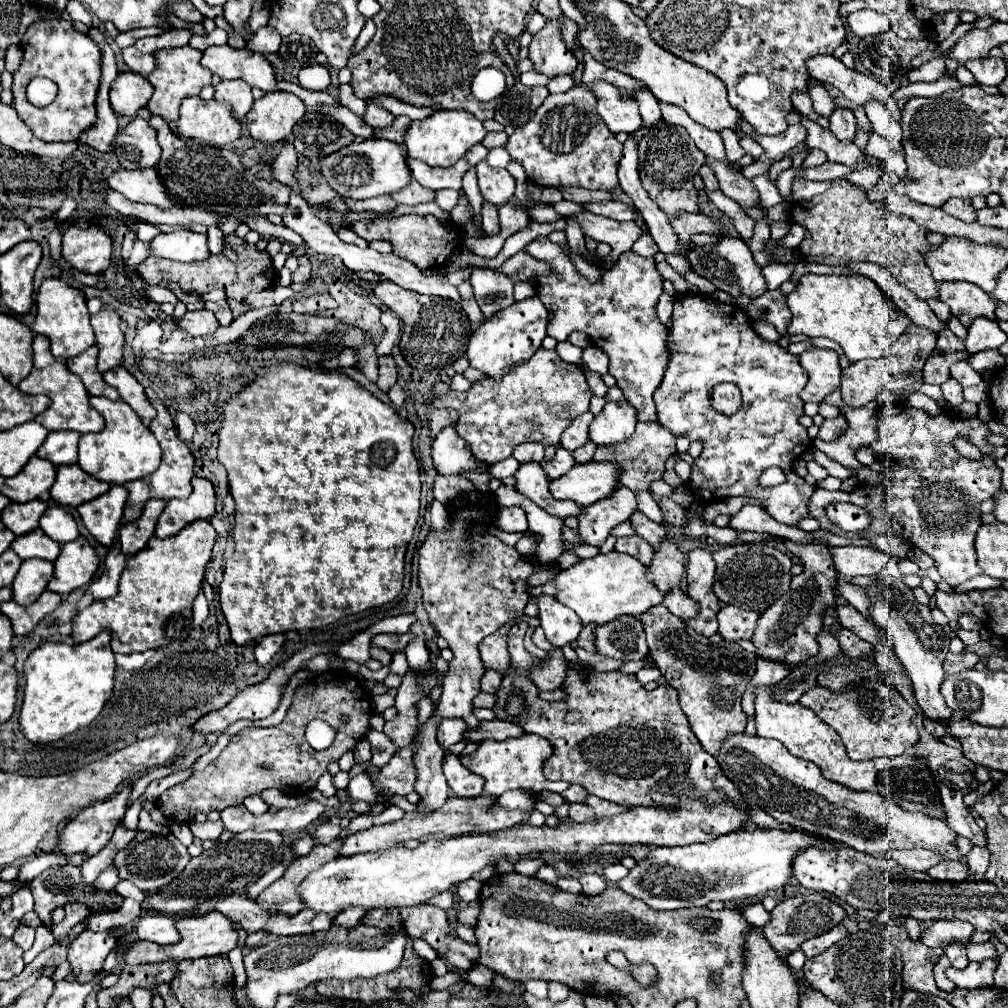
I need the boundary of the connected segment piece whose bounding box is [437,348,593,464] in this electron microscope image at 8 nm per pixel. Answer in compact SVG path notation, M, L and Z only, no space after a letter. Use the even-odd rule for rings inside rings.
M539 348L535 356L523 364L513 366L501 380L483 378L471 386L469 392L455 392L451 390L447 396L437 398L437 406L455 408L459 412L459 420L455 422L455 430L463 440L471 446L471 452L477 460L483 460L487 464L497 464L503 458L509 458L513 448L521 444L523 440L537 440L543 446L559 444L561 434L565 428L583 412L589 410L589 398L593 396L586 376L581 366L569 364L557 356L557 350L545 350Z

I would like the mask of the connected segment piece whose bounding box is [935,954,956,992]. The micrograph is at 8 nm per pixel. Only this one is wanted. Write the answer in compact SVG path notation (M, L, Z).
M943 954L941 958L939 958L939 962L935 964L935 982L939 990L943 990L943 992L953 992L955 990L955 985L945 976L945 970L949 968L951 964L949 964L949 958Z

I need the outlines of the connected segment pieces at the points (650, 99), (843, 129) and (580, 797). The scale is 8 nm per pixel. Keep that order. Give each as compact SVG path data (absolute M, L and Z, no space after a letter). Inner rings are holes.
M647 86L637 90L637 92L633 92L633 98L637 100L639 112L641 112L643 120L645 120L643 126L649 126L649 124L653 124L653 122L657 122L661 118L659 116L659 102L655 100L655 96L649 92Z
M837 108L831 116L831 132L837 136L837 140L853 144L855 142L855 134L857 134L857 118L853 116L851 110L847 108Z
M571 784L565 792L561 792L563 798L567 798L569 802L583 802L585 796L587 796L587 790L583 786L577 786L577 784Z

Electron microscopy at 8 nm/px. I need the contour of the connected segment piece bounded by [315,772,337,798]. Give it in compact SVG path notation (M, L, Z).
M325 772L319 780L317 780L317 784L315 784L315 788L323 794L323 796L333 796L337 790L335 790L335 786L333 786L333 780L331 780L331 776Z

